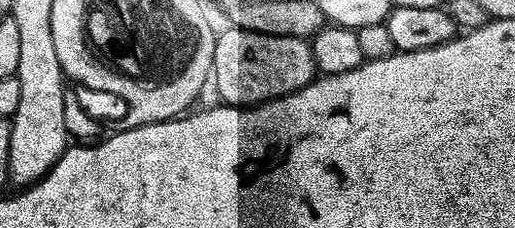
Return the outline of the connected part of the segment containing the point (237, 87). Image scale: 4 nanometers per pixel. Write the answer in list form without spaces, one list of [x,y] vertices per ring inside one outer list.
[[[227,27],[215,38],[213,51],[213,89],[219,92],[218,100],[225,105],[242,105],[250,107],[261,105],[264,101],[271,101],[275,97],[284,97],[301,87],[305,87],[317,76],[315,60],[311,54],[310,44],[302,37],[274,37],[268,33],[250,33],[247,29]]]

